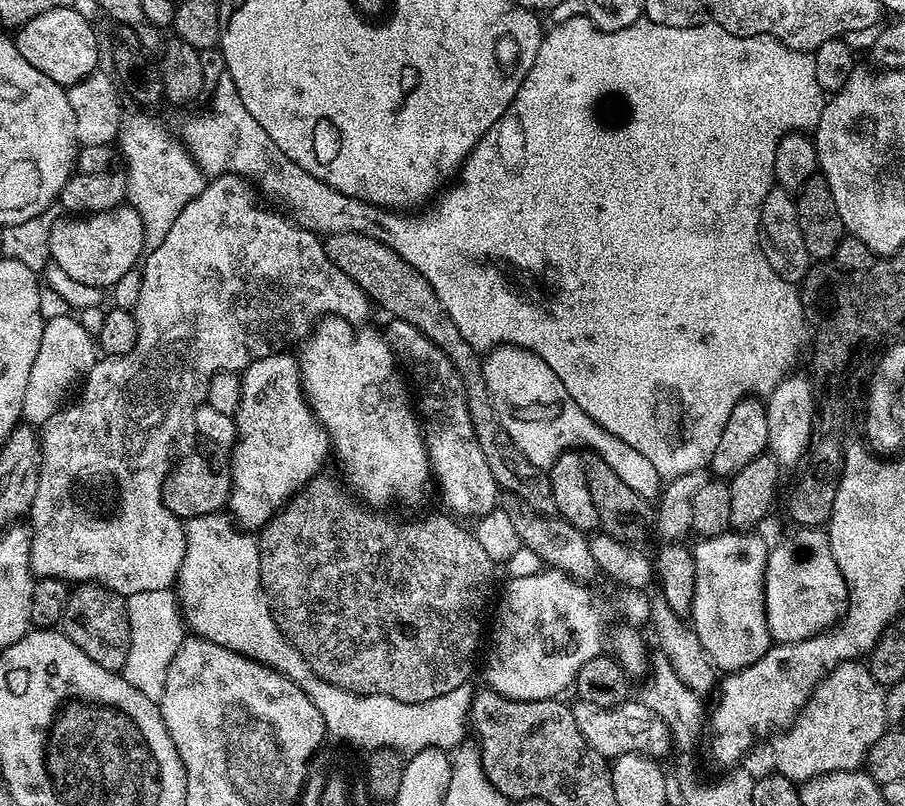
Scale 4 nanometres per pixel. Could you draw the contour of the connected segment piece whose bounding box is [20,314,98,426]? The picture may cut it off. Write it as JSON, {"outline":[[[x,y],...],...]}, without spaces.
{"outline":[[[69,314],[44,321],[42,342],[38,342],[38,358],[34,358],[34,366],[30,366],[30,382],[26,382],[26,398],[22,398],[20,411],[21,417],[33,426],[43,426],[65,407],[66,401],[81,387],[84,377],[96,365],[97,341],[74,316]]]}

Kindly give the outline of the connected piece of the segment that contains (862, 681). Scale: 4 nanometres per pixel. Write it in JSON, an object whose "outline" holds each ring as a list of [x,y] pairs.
{"outline":[[[867,663],[840,664],[817,684],[806,706],[786,731],[771,741],[776,755],[775,771],[797,782],[827,772],[857,771],[867,761],[874,742],[889,727],[884,694],[885,689],[870,674]]]}

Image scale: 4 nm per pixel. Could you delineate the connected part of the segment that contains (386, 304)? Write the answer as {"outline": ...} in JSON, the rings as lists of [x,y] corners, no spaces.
{"outline":[[[331,233],[324,240],[324,249],[330,262],[334,262],[334,266],[338,266],[342,274],[346,274],[362,291],[367,292],[379,307],[381,304],[389,312],[387,314],[389,317],[405,320],[410,322],[410,326],[422,330],[422,334],[426,334],[426,338],[430,338],[454,362],[462,378],[467,409],[470,420],[474,423],[475,437],[478,439],[482,454],[486,457],[486,466],[489,467],[490,474],[494,475],[497,487],[501,491],[506,490],[520,496],[529,509],[540,514],[549,513],[553,509],[553,492],[547,471],[534,466],[500,424],[493,400],[490,398],[489,388],[486,386],[481,357],[476,349],[470,346],[470,342],[466,342],[466,338],[458,334],[458,326],[450,322],[450,314],[446,314],[442,302],[438,302],[438,294],[434,294],[426,278],[422,278],[422,274],[418,274],[418,270],[410,266],[410,262],[394,254],[390,246],[366,234]]]}

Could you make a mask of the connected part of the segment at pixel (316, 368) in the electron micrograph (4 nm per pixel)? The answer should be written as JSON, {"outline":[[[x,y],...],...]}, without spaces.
{"outline":[[[326,316],[312,329],[302,347],[304,349],[298,352],[298,359],[304,397],[316,419],[328,432],[334,460],[336,456],[344,471],[347,487],[368,506],[388,506],[384,504],[396,499],[404,504],[418,503],[428,488],[428,480],[430,484],[433,479],[432,464],[414,411],[409,381],[387,339],[381,333],[379,336],[372,326],[357,326],[337,316]]]}

